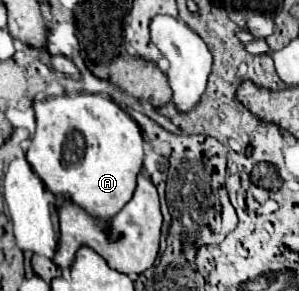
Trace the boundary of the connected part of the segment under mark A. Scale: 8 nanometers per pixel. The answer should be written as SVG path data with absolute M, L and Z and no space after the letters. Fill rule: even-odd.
M78 93L76 97L50 97L44 101L36 101L34 111L36 133L32 135L32 145L26 151L30 167L56 199L72 199L76 205L86 209L92 219L104 221L106 231L110 231L112 217L132 199L132 193L136 189L136 177L142 169L144 139L138 123L128 117L114 99L102 97L98 93ZM74 135L82 137L82 147L76 147Z

